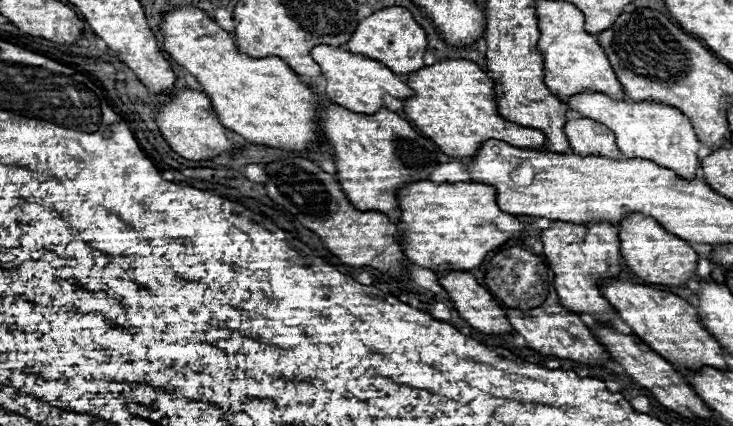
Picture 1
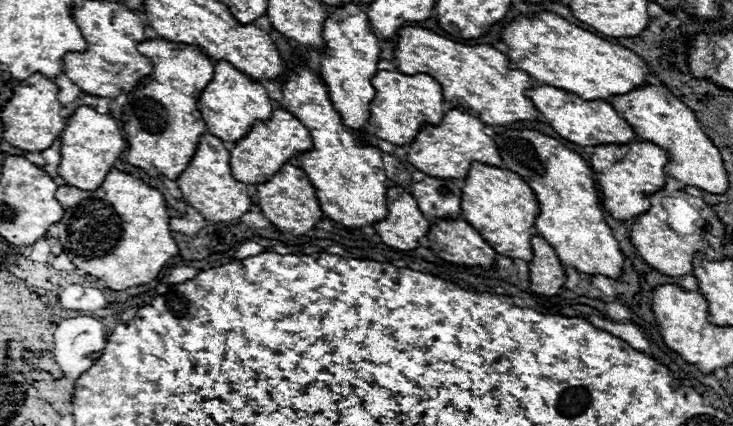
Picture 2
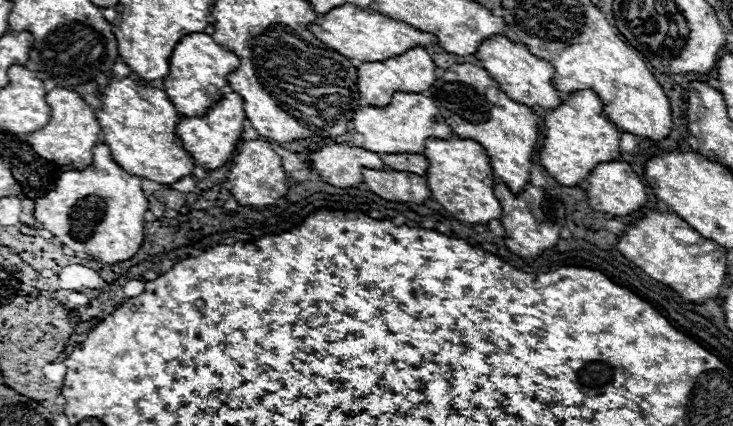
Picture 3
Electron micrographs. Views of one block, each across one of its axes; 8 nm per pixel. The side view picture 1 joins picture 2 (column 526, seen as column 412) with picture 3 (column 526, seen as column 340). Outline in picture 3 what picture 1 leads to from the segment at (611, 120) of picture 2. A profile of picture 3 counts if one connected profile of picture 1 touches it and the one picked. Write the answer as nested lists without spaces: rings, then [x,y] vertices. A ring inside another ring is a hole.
[[[494,36],[494,38],[488,38],[480,44],[478,52],[476,52],[476,58],[482,62],[484,70],[494,78],[498,80],[500,88],[516,102],[532,108],[532,110],[554,110],[560,106],[562,98],[560,98],[560,90],[552,84],[552,78],[554,78],[554,68],[536,58],[534,54],[528,52],[526,46],[522,46],[520,42],[510,42],[508,38],[504,36]]]

